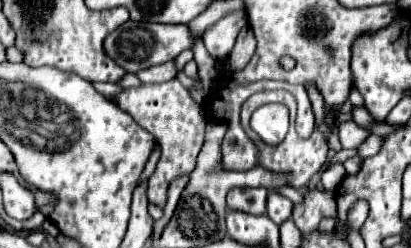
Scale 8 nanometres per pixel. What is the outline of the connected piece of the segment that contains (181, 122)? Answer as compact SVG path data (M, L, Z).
M170 79L160 85L140 85L120 91L112 101L132 115L132 119L144 127L148 133L152 133L162 149L160 161L156 165L154 175L148 181L148 201L164 207L166 203L166 191L174 177L190 173L195 168L198 154L205 141L206 112L200 109L196 102L192 101L190 93L182 87L178 79Z

